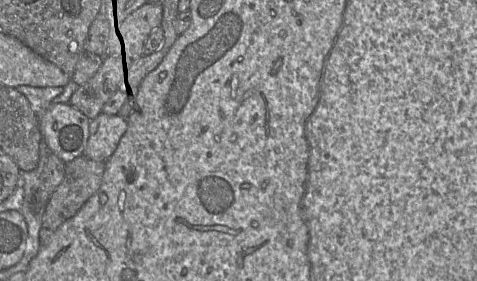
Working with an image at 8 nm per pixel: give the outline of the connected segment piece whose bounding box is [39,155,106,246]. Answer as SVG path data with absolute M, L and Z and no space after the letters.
M82 155L65 165L62 183L53 192L42 218L40 230L41 246L48 242L53 233L69 218L74 216L85 202L100 188L105 171L105 163Z

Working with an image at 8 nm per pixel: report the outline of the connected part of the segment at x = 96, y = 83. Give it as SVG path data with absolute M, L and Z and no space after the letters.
M119 54L107 55L95 74L78 85L69 99L69 104L90 120L101 113L105 101L117 89L117 76L126 65Z

